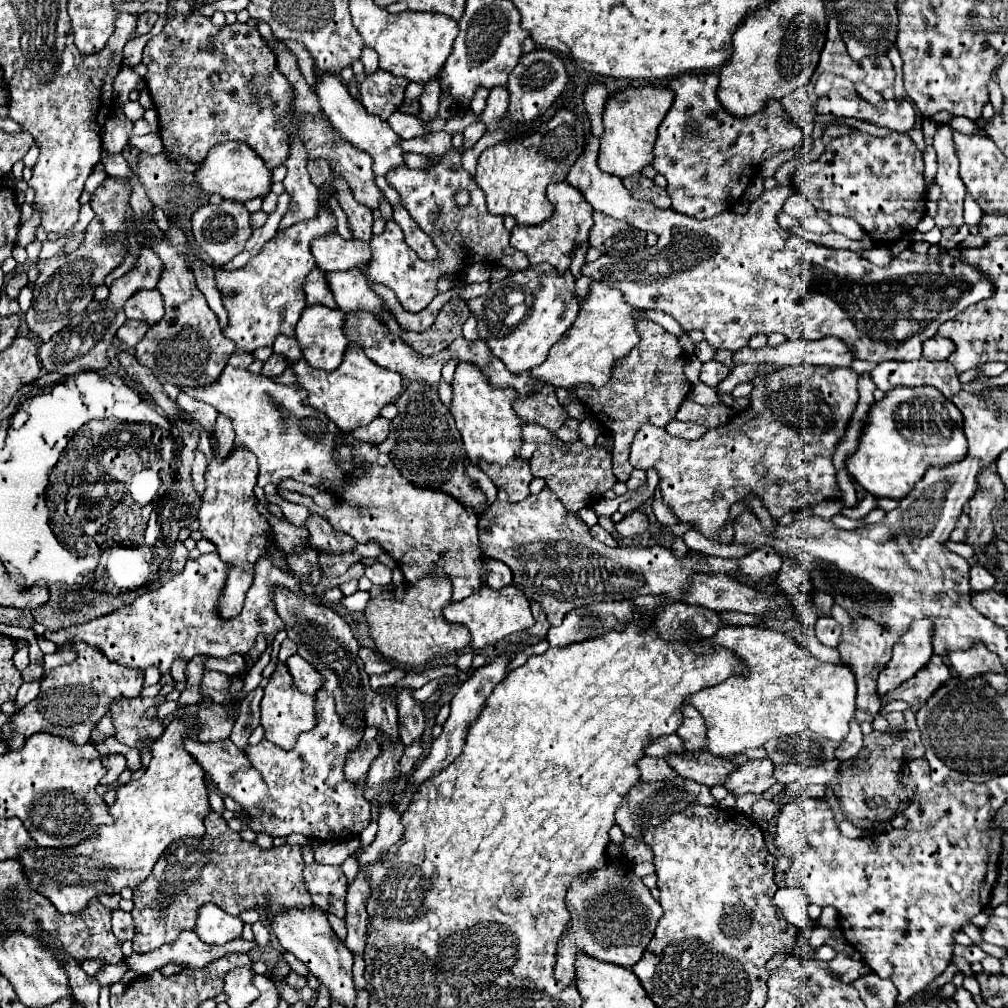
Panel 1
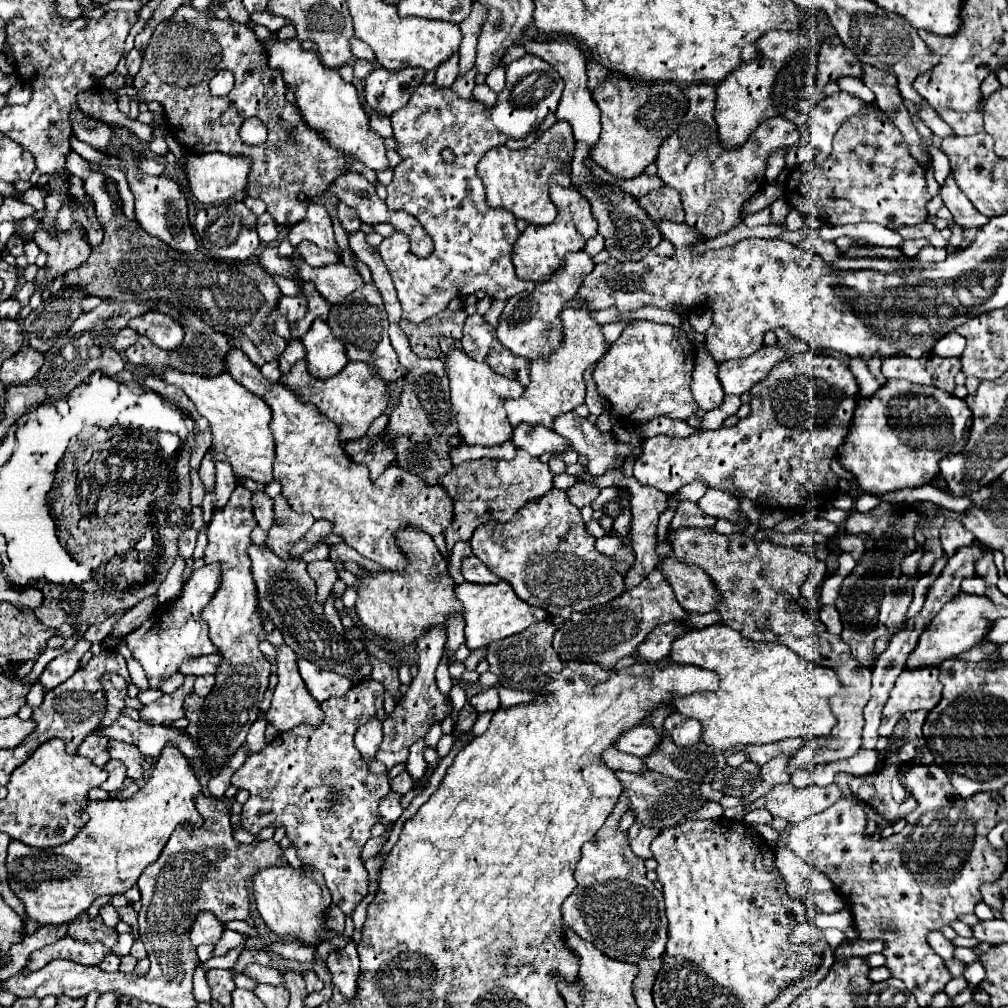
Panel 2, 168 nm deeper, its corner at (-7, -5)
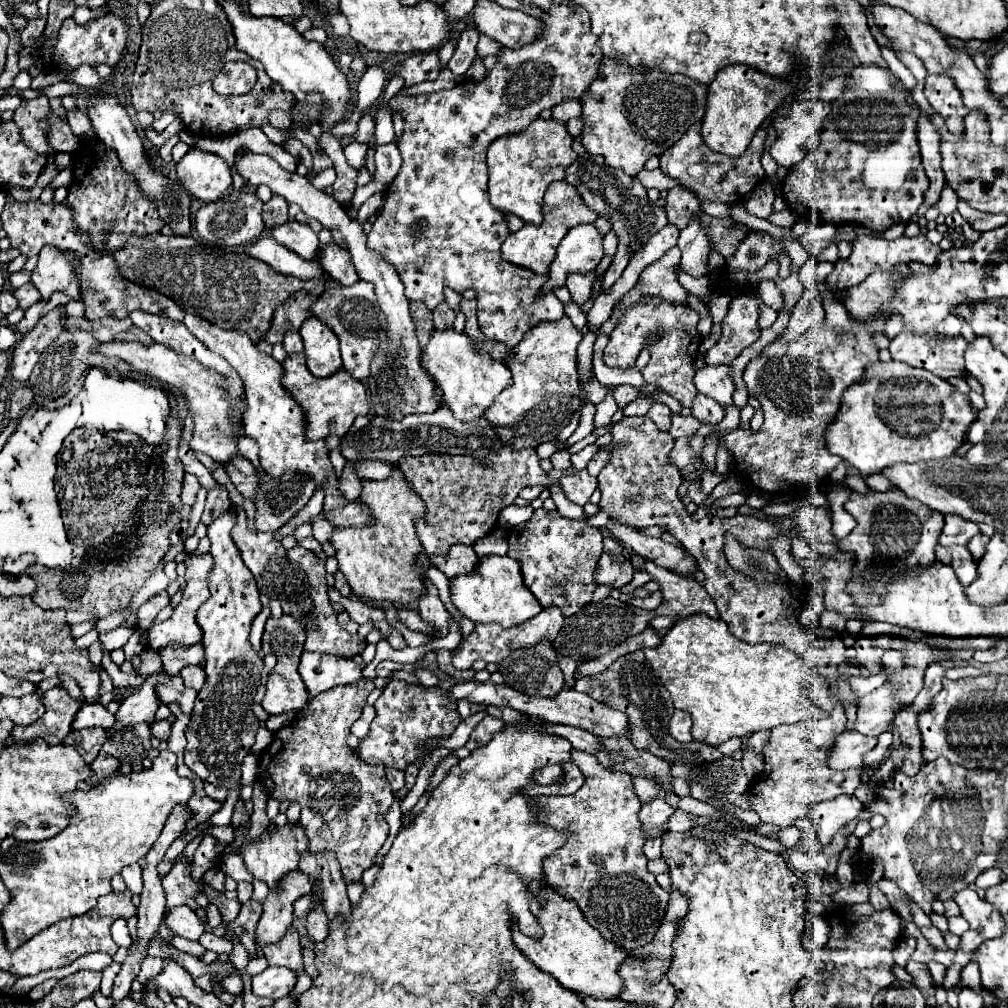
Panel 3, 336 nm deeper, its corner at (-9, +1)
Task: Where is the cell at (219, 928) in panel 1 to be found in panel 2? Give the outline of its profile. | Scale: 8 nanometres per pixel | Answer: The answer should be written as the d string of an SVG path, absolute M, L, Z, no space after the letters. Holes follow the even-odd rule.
M204 912L196 918L192 930L190 930L190 938L192 938L192 946L200 946L200 944L216 944L222 938L222 932L226 930L226 924L216 918L212 912Z

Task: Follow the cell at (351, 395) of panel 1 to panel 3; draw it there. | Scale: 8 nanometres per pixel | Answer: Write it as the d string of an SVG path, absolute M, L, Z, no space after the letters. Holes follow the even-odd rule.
M292 354L282 362L282 386L294 396L298 406L304 412L306 420L306 440L320 440L328 436L344 436L354 418L368 414L368 398L362 382L356 382L344 368L328 378L316 378L306 368L304 354Z

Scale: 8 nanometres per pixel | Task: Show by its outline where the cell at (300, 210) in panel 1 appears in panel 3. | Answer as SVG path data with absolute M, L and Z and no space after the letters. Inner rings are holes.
M328 244L320 252L322 252L322 266L332 280L336 280L342 286L352 286L358 282L358 274L354 272L350 254L346 250L342 250L336 244Z

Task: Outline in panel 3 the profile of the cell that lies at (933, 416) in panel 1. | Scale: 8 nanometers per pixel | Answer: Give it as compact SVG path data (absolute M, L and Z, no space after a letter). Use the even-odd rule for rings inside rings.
M876 362L866 368L858 384L852 384L842 394L840 410L826 430L826 448L858 468L860 474L868 476L874 472L882 472L882 468L888 468L896 462L930 462L952 456L956 448L960 448L960 444L964 442L966 428L972 420L974 410L968 396L960 394L946 380L934 376L928 370L912 368L904 362Z

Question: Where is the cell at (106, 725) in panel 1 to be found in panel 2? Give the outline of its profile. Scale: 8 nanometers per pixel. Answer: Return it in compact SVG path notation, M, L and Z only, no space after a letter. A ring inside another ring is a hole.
M94 730L94 732L80 744L78 754L90 758L96 766L102 768L102 766L110 760L110 754L108 754L108 738Z

